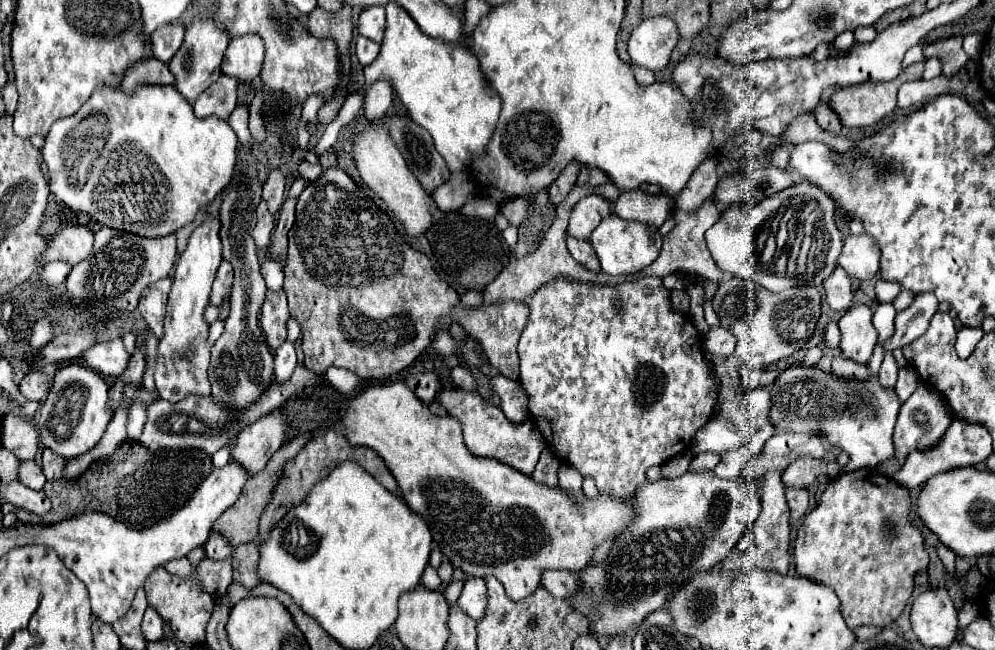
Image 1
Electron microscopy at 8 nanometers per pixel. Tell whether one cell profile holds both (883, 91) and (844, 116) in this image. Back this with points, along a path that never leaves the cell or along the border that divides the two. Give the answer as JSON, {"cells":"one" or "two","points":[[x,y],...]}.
{"cells":"one","points":[[850,119]]}

